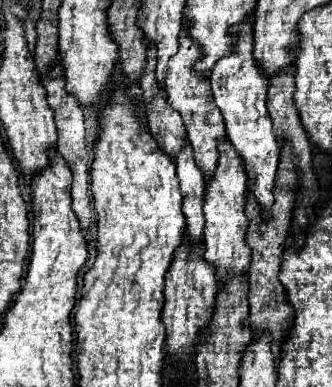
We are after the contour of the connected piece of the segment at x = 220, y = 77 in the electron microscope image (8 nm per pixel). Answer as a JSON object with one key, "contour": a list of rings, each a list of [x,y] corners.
{"contour":[[[243,26],[243,38],[239,38],[239,50],[235,50],[235,54],[223,56],[215,64],[215,74],[211,74],[211,90],[217,108],[225,118],[227,138],[243,162],[247,174],[247,190],[261,206],[263,220],[271,218],[269,208],[275,202],[273,188],[277,180],[277,162],[279,162],[279,148],[265,106],[267,88],[269,80],[253,60],[253,26]]]}

